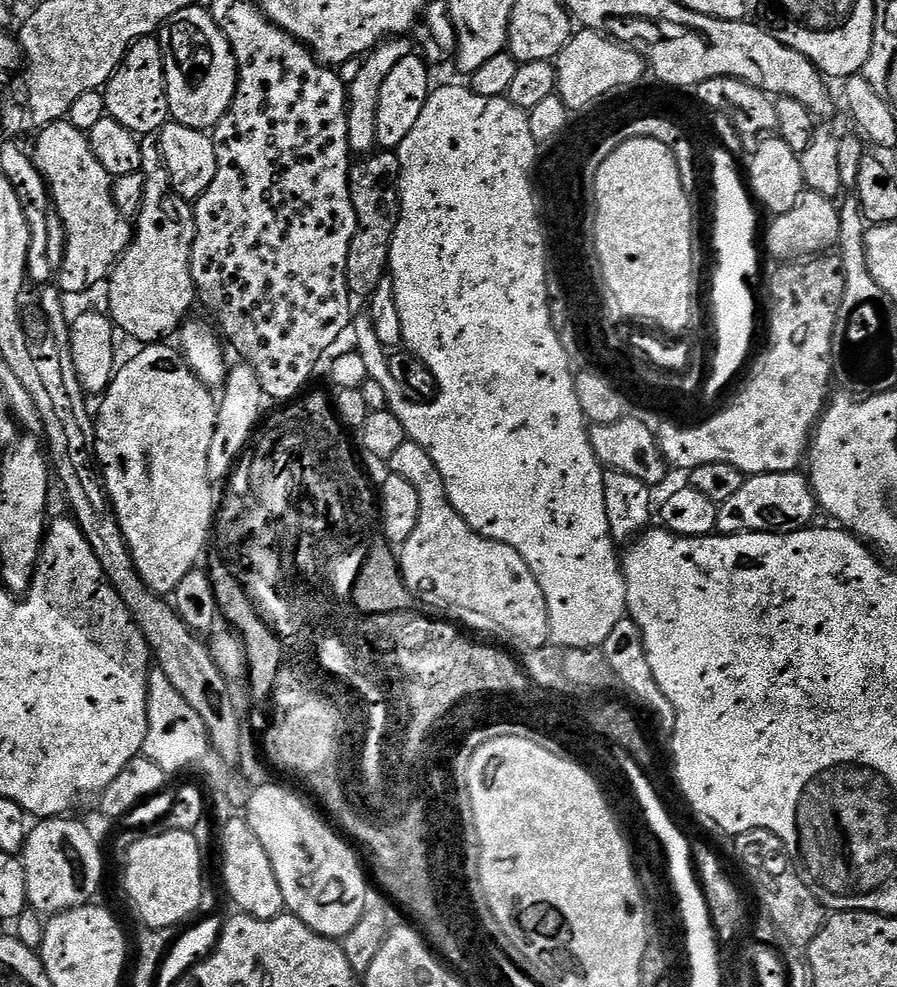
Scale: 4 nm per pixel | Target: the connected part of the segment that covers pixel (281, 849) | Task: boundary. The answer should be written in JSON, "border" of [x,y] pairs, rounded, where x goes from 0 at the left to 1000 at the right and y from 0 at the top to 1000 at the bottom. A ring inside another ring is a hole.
{"border":[[[294,794],[278,805],[274,830],[297,865],[301,865],[301,877],[305,877],[310,898],[314,898],[318,921],[356,948],[382,950],[390,946],[412,913],[406,883],[388,860],[389,852],[370,844],[346,816],[308,794]]]}

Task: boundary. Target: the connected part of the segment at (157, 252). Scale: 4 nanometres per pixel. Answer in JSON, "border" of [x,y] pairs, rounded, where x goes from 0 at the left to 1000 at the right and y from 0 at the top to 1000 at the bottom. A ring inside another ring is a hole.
{"border":[[[169,136],[162,137],[156,151],[163,201],[158,205],[158,217],[149,224],[147,244],[118,285],[118,316],[135,337],[138,335],[145,343],[153,344],[153,350],[164,351],[179,348],[192,335],[193,339],[211,323],[214,307],[220,307],[219,287],[214,281],[219,216],[215,208],[192,191],[177,141]]]}

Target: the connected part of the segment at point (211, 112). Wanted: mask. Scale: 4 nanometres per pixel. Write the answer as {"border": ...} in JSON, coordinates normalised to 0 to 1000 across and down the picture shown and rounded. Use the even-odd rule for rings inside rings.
{"border":[[[220,6],[217,8],[208,8],[207,10],[198,10],[198,14],[194,14],[187,19],[185,25],[185,33],[187,37],[182,37],[181,48],[183,50],[183,74],[185,75],[185,91],[187,92],[187,111],[191,121],[203,128],[212,128],[213,130],[222,130],[224,132],[240,131],[241,126],[252,116],[252,111],[259,105],[259,100],[263,94],[263,56],[259,54],[256,43],[252,39],[252,34],[239,22],[235,11],[231,7]]]}

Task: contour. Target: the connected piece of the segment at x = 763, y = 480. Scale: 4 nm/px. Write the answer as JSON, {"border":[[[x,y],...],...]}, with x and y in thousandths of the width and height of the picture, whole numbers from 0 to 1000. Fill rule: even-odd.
{"border":[[[889,476],[885,478],[855,478],[854,480],[845,480],[844,482],[834,482],[831,484],[831,486],[827,488],[827,492],[818,499],[817,503],[815,503],[814,506],[812,506],[809,509],[805,509],[800,513],[800,529],[798,530],[798,539],[802,540],[802,542],[805,543],[822,543],[823,541],[827,541],[828,539],[893,539],[896,535],[902,534],[906,530],[905,527],[909,525],[911,519],[912,523],[912,512],[910,510],[910,503],[905,499],[905,490],[902,488],[900,481],[895,477]]]}

